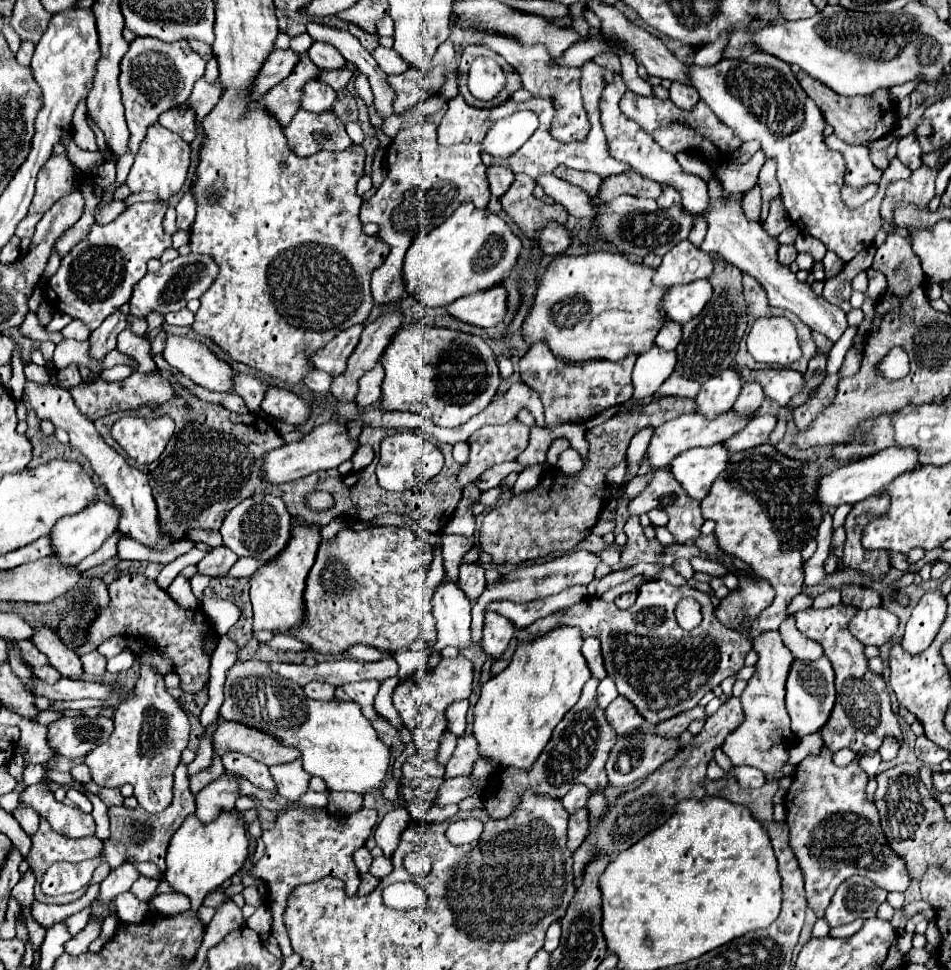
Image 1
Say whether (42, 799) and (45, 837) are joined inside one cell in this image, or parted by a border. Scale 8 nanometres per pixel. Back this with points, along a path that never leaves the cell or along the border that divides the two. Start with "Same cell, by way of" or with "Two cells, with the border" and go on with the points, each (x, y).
Two cells, with the border (40, 818), (44, 818), (45, 822), (48, 822), (49, 826), (52, 826), (56, 833), (64, 834), (70, 839), (83, 839), (95, 836)

